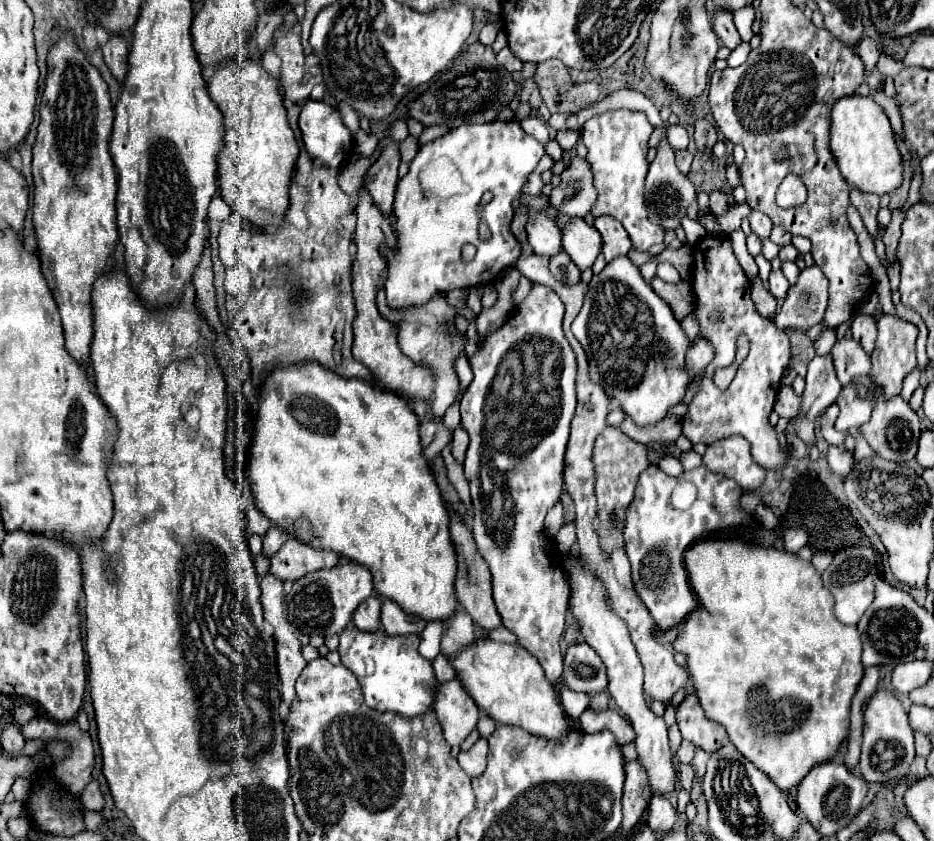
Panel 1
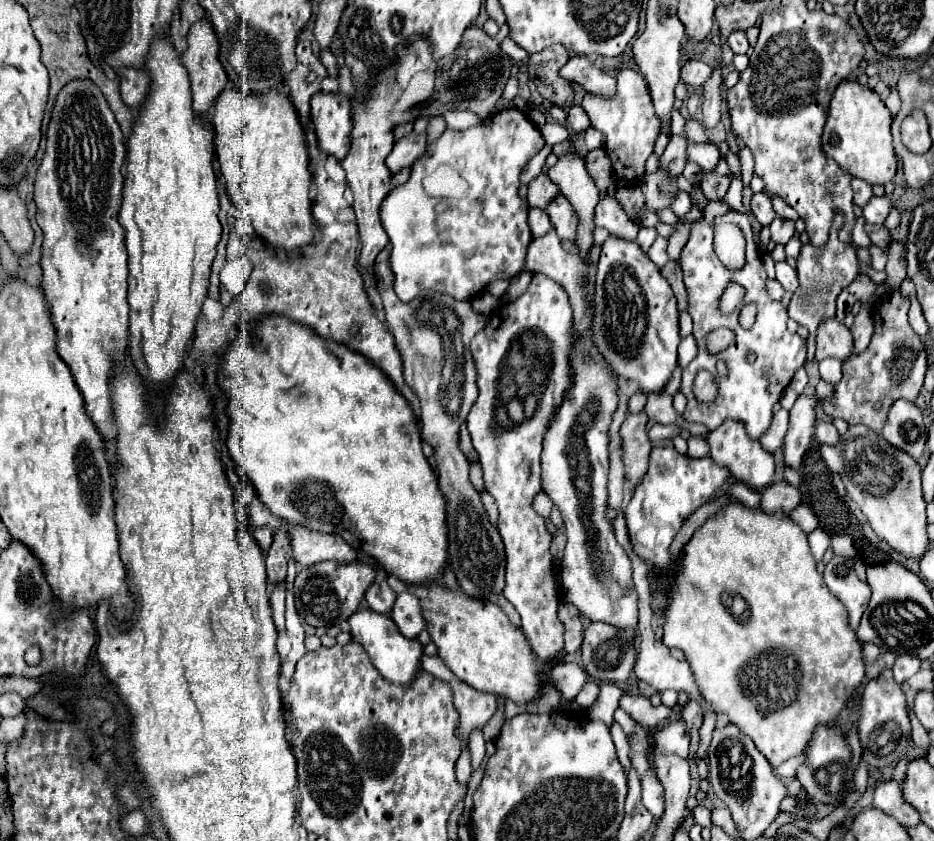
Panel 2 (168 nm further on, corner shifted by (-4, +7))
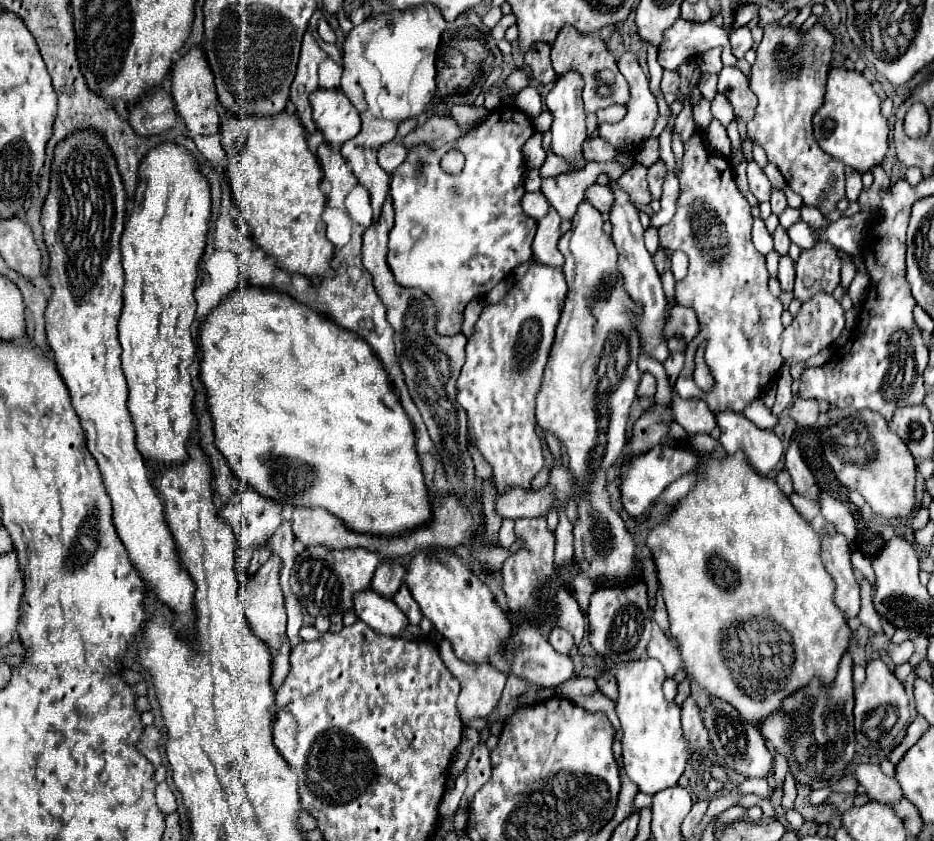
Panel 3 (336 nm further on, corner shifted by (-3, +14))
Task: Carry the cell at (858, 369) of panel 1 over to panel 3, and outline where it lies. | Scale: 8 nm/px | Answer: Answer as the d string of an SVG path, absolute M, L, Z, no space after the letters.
M815 294L811 300L803 302L793 322L783 330L781 334L781 356L785 358L785 364L797 364L811 356L815 356L819 350L831 346L839 334L845 328L845 310L831 294Z

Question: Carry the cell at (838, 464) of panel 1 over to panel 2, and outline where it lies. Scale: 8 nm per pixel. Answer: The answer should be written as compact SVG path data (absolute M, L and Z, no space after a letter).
M818 421L818 425L816 425L816 433L814 433L814 437L816 437L820 443L830 445L830 447L840 445L840 441L842 441L840 433L836 431L836 427L834 427L832 423L820 423L820 421Z

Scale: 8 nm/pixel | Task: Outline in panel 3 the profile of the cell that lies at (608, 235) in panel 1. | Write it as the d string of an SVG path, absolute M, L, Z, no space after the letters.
M591 184L585 192L585 200L591 206L595 206L601 214L605 214L605 212L611 210L611 202L615 200L615 196L611 194L611 188L601 186L601 184Z

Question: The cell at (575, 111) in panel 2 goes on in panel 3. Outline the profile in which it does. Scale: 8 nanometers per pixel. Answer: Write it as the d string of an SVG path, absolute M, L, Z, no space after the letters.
M609 106L605 110L599 110L599 122L619 122L627 114L625 106Z

